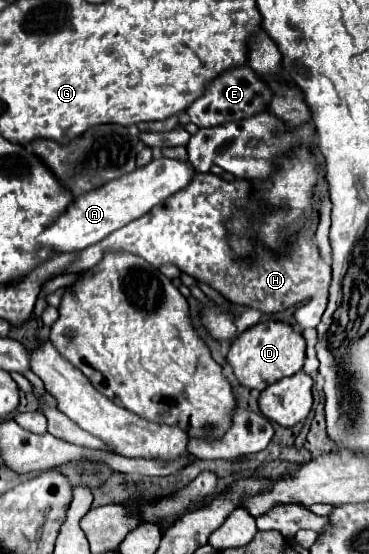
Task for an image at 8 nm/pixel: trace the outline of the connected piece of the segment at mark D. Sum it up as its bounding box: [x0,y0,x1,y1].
[226,318,306,390]

